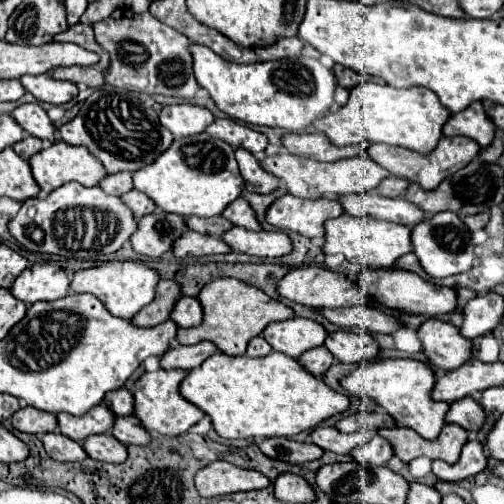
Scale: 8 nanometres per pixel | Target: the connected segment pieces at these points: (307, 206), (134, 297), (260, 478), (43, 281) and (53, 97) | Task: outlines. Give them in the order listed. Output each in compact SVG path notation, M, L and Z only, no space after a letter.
M285 194L277 198L267 208L267 222L279 230L291 230L299 232L307 238L323 236L323 222L329 218L335 218L343 212L341 204L337 200L317 198L317 200L305 200L291 194Z
M109 260L109 262L103 262L101 266L75 272L75 276L71 280L71 290L79 292L79 294L81 292L95 294L107 306L107 310L113 316L131 320L143 306L153 302L153 296L157 292L155 288L157 288L159 280L161 280L159 272L153 270L153 268L147 268L143 262L133 262L133 260L117 262L117 260Z
M215 460L195 476L195 488L203 498L217 498L231 492L267 488L271 482L257 470L237 468L225 460Z
M37 262L27 266L17 276L11 292L25 304L39 300L59 300L69 294L69 276L53 262Z
M49 72L39 76L21 76L19 82L27 92L31 92L39 102L65 104L77 96L77 86L73 82L55 80Z

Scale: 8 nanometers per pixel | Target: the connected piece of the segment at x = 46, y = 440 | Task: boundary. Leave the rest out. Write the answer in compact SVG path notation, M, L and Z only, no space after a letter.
M61 432L43 434L41 442L43 442L47 454L53 460L59 460L59 462L83 462L87 458L87 452L83 452L83 446L77 444L75 440L69 440L67 436L61 436Z

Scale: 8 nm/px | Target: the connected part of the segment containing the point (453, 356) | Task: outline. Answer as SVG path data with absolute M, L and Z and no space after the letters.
M429 318L419 326L417 334L423 342L423 352L435 368L455 370L473 356L473 342L465 340L451 322Z

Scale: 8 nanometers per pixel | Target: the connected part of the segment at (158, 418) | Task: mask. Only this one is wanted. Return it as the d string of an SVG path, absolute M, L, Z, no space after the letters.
M177 368L177 370L155 370L155 372L145 372L137 382L135 382L135 416L141 420L141 424L145 428L149 428L149 432L157 432L157 434L185 434L193 424L197 424L205 412L201 412L195 404L189 404L189 400L185 400L179 392L179 384L181 380L187 376L185 370Z

